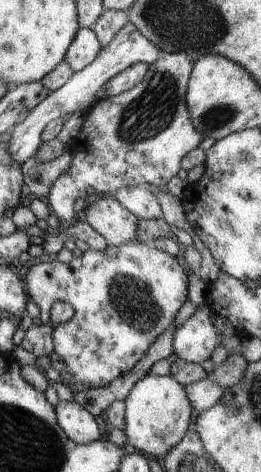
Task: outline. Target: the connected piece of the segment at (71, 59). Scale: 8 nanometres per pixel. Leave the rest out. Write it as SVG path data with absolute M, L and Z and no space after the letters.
M80 27L72 39L65 61L74 72L85 69L101 51L102 45L91 28Z

